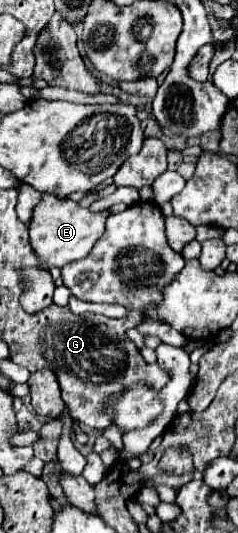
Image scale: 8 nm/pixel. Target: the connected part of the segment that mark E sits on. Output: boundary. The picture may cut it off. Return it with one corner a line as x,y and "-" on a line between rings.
41,193
41,201
35,207
35,215
29,223
29,241
31,249
35,249
35,257
39,257
39,265
47,265
47,269
53,267
65,267
67,263
79,261
87,257
95,241
103,235
105,219
109,217
107,211
103,213
91,213
89,209
79,207
75,201
59,201
53,197
53,193

